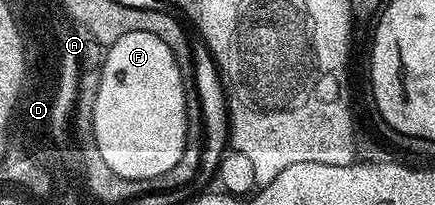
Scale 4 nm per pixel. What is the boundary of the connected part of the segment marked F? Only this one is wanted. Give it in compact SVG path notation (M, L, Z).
M129 31L108 49L97 87L92 127L105 163L130 181L148 181L177 167L187 142L187 108L173 51L149 35Z

